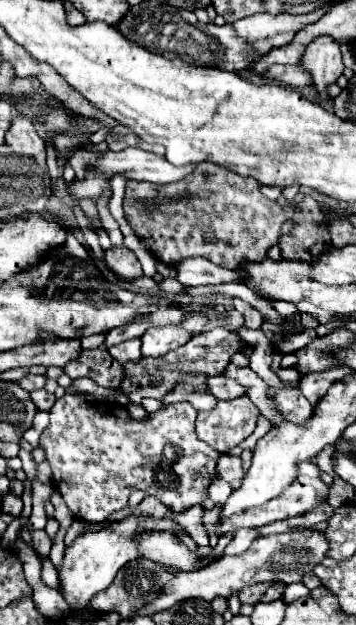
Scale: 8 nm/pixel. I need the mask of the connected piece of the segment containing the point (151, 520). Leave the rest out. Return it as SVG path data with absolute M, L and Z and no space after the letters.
M128 515L122 521L116 521L108 527L102 527L98 531L86 531L82 533L64 553L64 565L60 569L60 593L68 601L72 609L84 609L92 595L98 591L104 591L114 581L114 575L120 567L124 567L128 561L138 559L138 537L142 533L150 533L154 529L170 531L174 533L191 551L196 551L197 545L192 538L180 527L176 521L170 521L168 517L152 517L152 515Z

